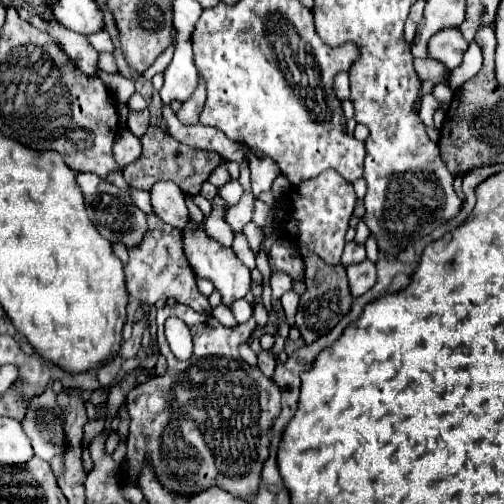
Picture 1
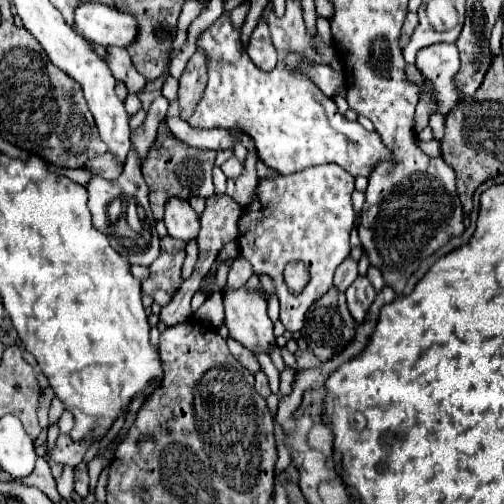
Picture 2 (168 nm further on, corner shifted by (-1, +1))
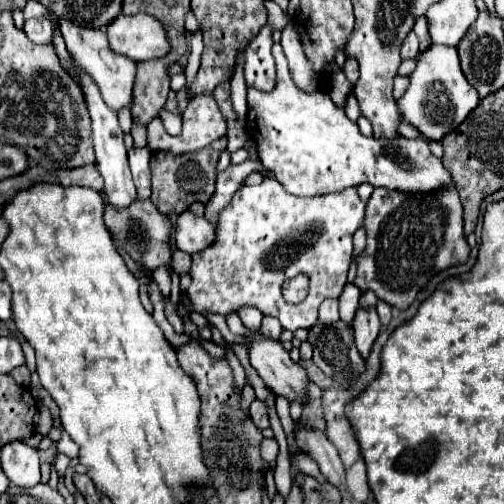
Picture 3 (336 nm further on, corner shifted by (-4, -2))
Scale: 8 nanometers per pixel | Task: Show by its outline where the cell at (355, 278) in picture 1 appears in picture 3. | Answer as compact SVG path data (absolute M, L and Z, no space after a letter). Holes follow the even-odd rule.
M360 308L354 318L354 342L362 358L368 358L378 334L380 334L380 320L378 320L376 310Z

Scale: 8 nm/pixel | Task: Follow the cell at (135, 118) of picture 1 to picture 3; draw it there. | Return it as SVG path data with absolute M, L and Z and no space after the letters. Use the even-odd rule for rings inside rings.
M136 200L126 212L114 212L114 208L106 206L104 210L106 226L116 234L124 250L134 260L142 260L150 270L156 270L158 266L172 266L172 250L170 250L170 234L172 234L172 222L166 214L160 214L158 208L150 200Z

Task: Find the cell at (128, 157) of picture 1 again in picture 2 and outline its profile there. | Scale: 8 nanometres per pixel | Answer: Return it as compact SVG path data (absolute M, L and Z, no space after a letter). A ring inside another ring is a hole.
M103 153L103 155L95 157L95 161L89 161L87 167L93 171L93 175L99 175L109 181L115 181L123 171L123 165L115 159L113 153Z

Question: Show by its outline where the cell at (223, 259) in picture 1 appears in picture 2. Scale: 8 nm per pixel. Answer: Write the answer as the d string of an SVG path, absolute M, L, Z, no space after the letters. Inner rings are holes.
M247 285L239 289L223 291L225 305L225 325L229 335L241 341L247 349L269 351L269 345L275 341L273 321L267 315L267 301L247 289Z

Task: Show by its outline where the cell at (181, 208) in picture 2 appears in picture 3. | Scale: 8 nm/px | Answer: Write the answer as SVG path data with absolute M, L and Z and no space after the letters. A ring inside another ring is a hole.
M182 212L176 222L176 246L188 254L200 252L212 246L216 240L214 226L206 218L198 218L192 212Z

